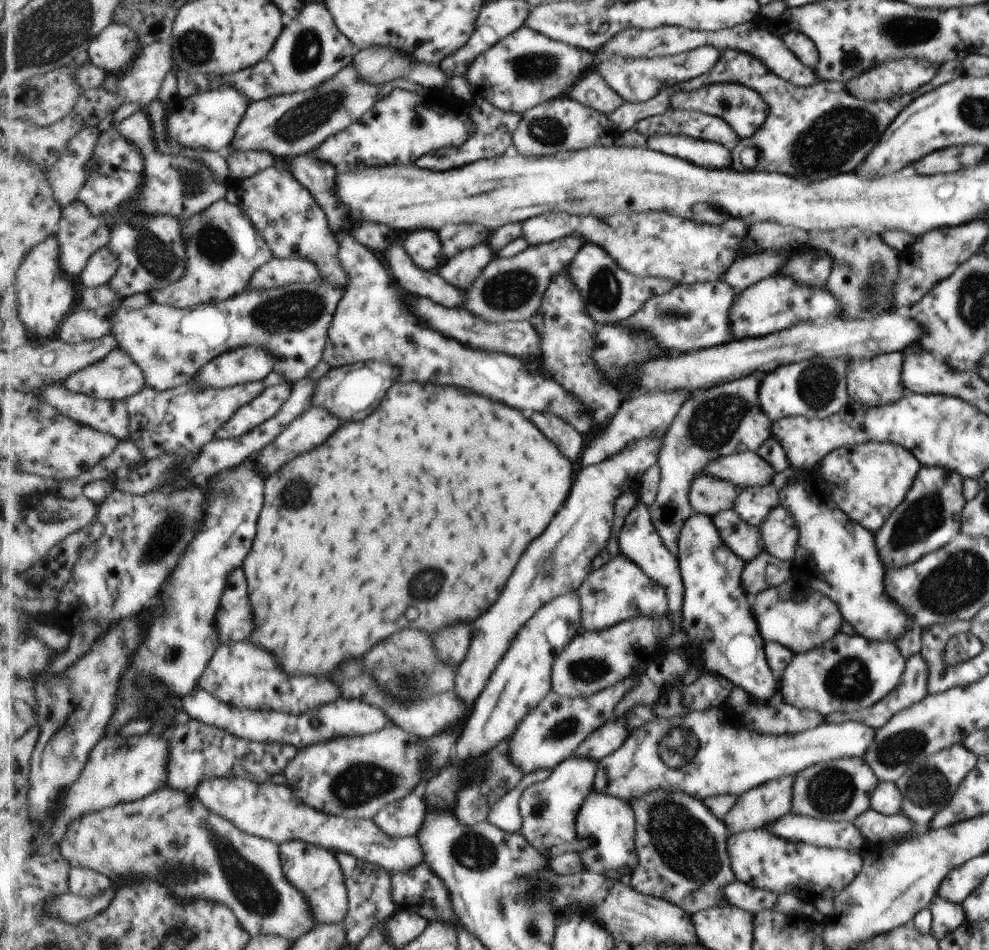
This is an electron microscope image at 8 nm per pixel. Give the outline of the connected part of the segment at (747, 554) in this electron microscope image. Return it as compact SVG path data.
M731 508L712 516L724 546L744 562L755 558L763 550L758 527L749 525Z

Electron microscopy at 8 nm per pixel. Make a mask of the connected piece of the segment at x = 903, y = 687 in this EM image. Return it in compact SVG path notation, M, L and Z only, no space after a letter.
M917 653L904 662L904 669L895 688L888 692L874 705L853 713L831 713L824 717L828 723L857 721L877 730L896 712L919 702L927 693L928 666L923 657Z

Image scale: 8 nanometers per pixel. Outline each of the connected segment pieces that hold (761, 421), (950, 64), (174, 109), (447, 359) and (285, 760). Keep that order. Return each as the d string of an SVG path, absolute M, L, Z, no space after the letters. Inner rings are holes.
M753 374L692 392L670 422L658 460L661 468L659 491L650 508L655 526L674 556L678 553L680 528L693 513L688 492L704 466L736 452L754 452L771 436L771 421L760 408L760 384L761 379Z
M723 49L718 62L711 70L696 76L675 87L660 92L655 99L647 103L626 102L620 109L612 112L612 121L621 131L635 130L639 121L649 117L661 116L671 110L670 98L678 92L697 90L713 83L737 83L756 90L767 105L768 114L763 126L755 134L742 138L730 150L733 170L747 170L741 164L741 150L752 146L763 154L765 168L753 168L761 172L777 172L789 178L805 178L805 180L825 180L843 172L851 172L867 152L879 142L879 138L887 130L892 120L903 111L913 99L955 80L962 75L959 57L947 56L929 82L916 88L909 95L893 100L865 101L848 92L843 82L817 81L809 86L794 85L773 73L759 59L750 53L733 49ZM833 164L833 166L831 166ZM817 170L817 172L815 172ZM817 174L817 176L815 176Z
M223 85L215 90L198 92L188 98L177 98L169 108L166 118L166 131L171 141L182 147L195 150L213 150L226 153L236 138L241 121L248 112L250 100L233 85Z
M314 152L299 155L287 159L290 164L290 170L300 180L306 189L309 189L324 211L329 214L329 224L333 224L333 232L341 238L340 259L345 264L349 275L350 284L345 289L343 298L340 300L332 326L328 330L328 343L323 355L323 360L328 362L331 368L342 367L345 365L355 365L357 362L381 361L388 362L397 368L401 368L401 382L429 382L435 386L467 386L475 390L481 396L493 396L493 400L501 400L513 408L525 410L535 410L535 412L553 412L556 417L566 420L570 425L575 426L579 432L587 437L591 437L596 431L594 420L588 415L591 412L584 409L584 404L572 393L566 391L553 377L545 373L532 373L528 369L528 364L517 357L505 353L492 353L471 348L461 344L454 338L443 336L440 332L430 329L427 325L421 326L413 314L407 310L407 306L401 302L397 292L393 290L393 276L389 276L387 268L383 262L375 256L375 251L361 244L351 233L354 228L350 210L344 205L338 194L335 194L337 188L338 172L336 168L321 159L318 159Z
M193 718L186 724L167 728L162 737L168 741L170 752L167 784L194 796L196 787L207 778L241 777L269 783L275 774L285 774L288 764L299 754L296 746L242 739L228 730Z

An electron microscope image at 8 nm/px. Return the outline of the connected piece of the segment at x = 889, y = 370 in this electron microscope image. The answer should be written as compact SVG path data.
M890 352L873 356L871 359L847 361L846 380L849 398L867 407L883 407L902 398L905 390L902 384L903 356L900 352Z

